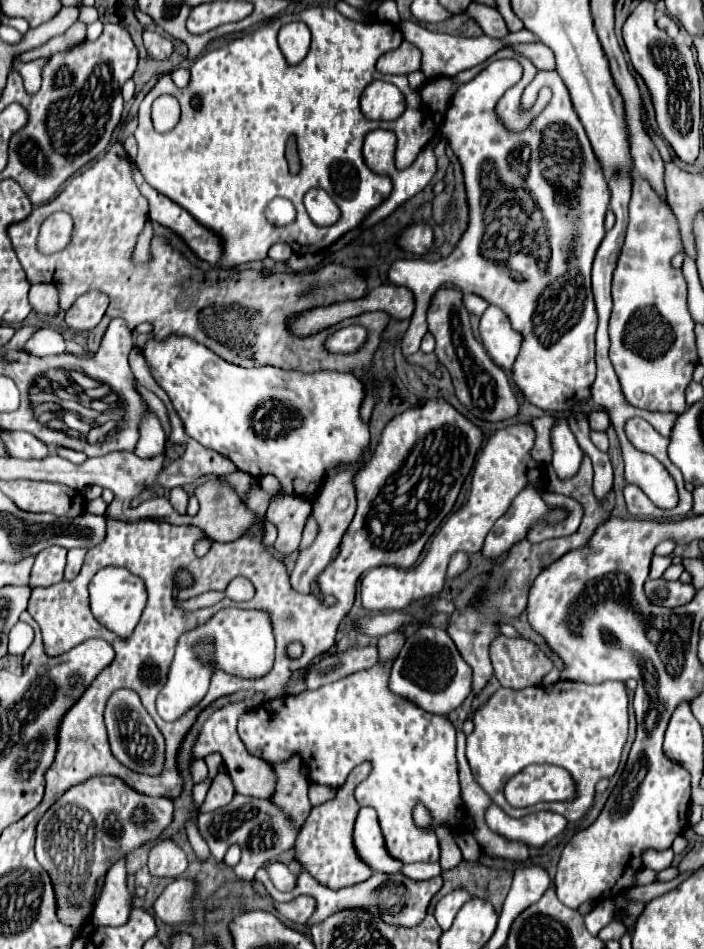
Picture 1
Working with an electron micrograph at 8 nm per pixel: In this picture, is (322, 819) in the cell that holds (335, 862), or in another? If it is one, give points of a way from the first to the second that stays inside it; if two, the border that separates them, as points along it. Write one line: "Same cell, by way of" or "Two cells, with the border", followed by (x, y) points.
Same cell, by way of (343, 839)

